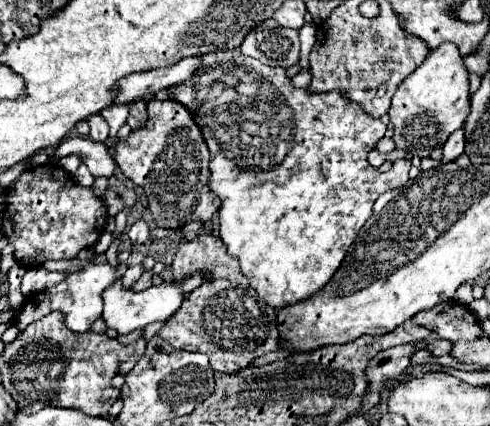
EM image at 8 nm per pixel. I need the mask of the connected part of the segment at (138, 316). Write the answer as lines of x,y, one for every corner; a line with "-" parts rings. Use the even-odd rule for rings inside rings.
125,263
118,265
116,283
112,283
112,287
108,287
108,289
104,291
104,295
102,295
102,299
104,299
102,319
104,319
104,323
106,323
110,329
118,331
120,335
126,335
126,333
130,333
130,331
134,331
134,329
144,329
148,323
168,319
168,315
172,315
172,313
180,307
180,303
184,301
184,297
186,297
192,289
196,289
196,287
200,287
204,281
210,281
210,279
212,279
212,273
210,273
210,271
196,271
196,273
188,275
182,283
174,283
174,281
166,283
166,281
164,281
162,285
156,285
156,287
150,287
150,289
146,289
146,291
134,293
134,291
128,291
128,289
122,287
122,281
120,281
120,279
122,279
122,274
124,274
126,270
127,265

